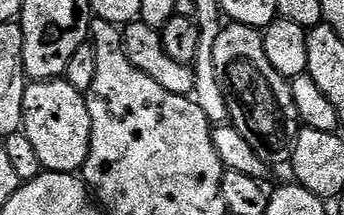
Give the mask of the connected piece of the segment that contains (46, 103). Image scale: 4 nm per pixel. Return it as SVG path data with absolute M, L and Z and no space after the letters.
M66 78L28 83L22 132L27 135L29 142L33 142L33 150L37 150L37 158L41 158L46 171L78 173L91 153L91 115L87 109L86 95L78 92Z

